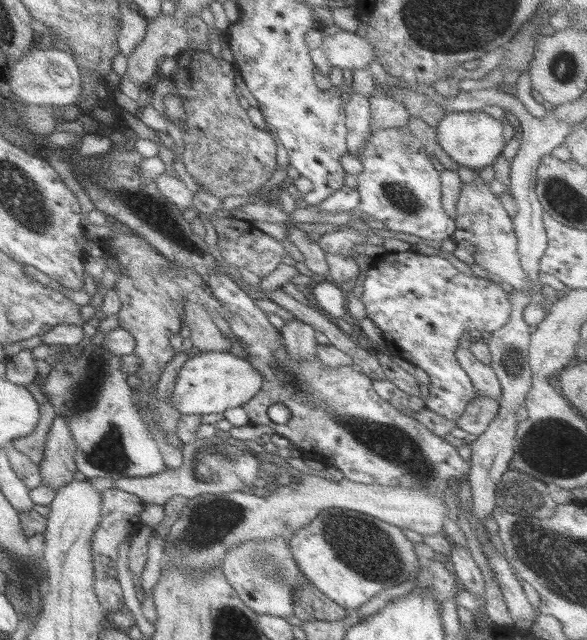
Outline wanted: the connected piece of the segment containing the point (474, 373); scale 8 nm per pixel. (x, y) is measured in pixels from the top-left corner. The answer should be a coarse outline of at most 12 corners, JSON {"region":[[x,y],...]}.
{"region":[[469,342],[454,356],[475,388],[472,399],[498,401],[500,385],[488,365],[473,357]]}

